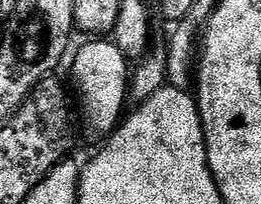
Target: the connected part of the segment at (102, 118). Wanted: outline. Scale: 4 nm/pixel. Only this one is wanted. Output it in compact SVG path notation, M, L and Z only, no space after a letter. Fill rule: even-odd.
M93 38L90 44L85 44L77 52L73 60L73 84L77 87L75 100L81 103L79 120L83 132L93 140L104 142L113 135L118 124L122 123L126 111L129 80L127 79L127 61L125 55L115 46L112 39ZM82 120L82 121L81 121ZM85 123L85 128L84 124Z

